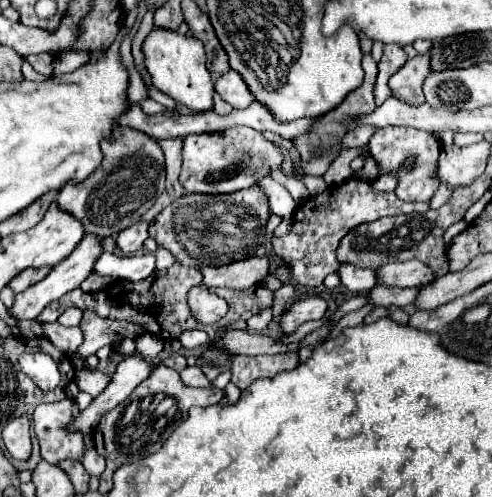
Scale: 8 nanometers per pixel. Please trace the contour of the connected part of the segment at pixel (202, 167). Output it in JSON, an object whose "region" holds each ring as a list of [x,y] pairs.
{"region":[[[234,127],[222,133],[202,133],[188,135],[184,139],[184,163],[180,173],[180,183],[188,193],[234,193],[246,189],[264,177],[270,177],[274,169],[282,167],[282,153],[266,141],[258,131],[250,127]]]}

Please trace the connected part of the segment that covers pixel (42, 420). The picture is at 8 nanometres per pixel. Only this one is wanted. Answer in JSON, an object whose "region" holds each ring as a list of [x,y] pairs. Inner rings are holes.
{"region":[[[64,399],[58,403],[40,403],[34,409],[34,431],[40,441],[42,459],[58,463],[62,459],[80,461],[86,447],[82,433],[70,429],[70,425],[80,415],[74,399]]]}

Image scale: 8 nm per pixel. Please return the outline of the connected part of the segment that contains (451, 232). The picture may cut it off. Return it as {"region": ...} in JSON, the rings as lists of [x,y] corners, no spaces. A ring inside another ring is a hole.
{"region":[[[461,220],[460,222],[449,227],[443,235],[444,241],[446,241],[445,245],[445,256],[447,257],[447,250],[451,244],[452,238],[464,231],[468,227],[468,224],[465,220]]]}

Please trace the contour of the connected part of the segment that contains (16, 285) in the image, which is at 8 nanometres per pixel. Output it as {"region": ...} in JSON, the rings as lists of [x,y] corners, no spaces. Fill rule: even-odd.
{"region":[[[44,265],[44,267],[39,267],[38,269],[25,269],[20,275],[16,275],[16,277],[8,283],[8,287],[10,287],[14,293],[20,293],[20,291],[28,289],[30,285],[38,283],[40,279],[44,279],[48,273],[50,273],[50,267],[46,267],[46,265]]]}

